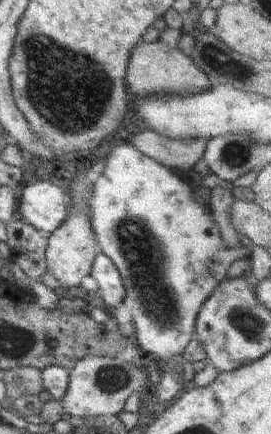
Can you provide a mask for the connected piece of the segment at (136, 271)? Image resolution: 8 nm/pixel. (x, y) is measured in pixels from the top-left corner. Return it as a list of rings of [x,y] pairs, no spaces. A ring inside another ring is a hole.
[[[108,141],[98,154],[106,155],[105,167],[100,175],[93,175],[93,187],[91,187],[91,199],[89,199],[89,211],[91,211],[91,227],[95,233],[95,239],[98,243],[99,251],[107,255],[119,270],[125,286],[125,297],[121,301],[121,306],[130,313],[131,319],[135,324],[135,336],[133,341],[137,346],[141,346],[145,354],[153,355],[162,365],[169,359],[181,355],[185,351],[191,339],[195,338],[196,317],[199,310],[203,307],[207,298],[215,291],[218,285],[225,279],[229,267],[238,259],[245,259],[251,255],[251,247],[244,245],[227,247],[224,245],[223,238],[219,231],[215,218],[211,210],[198,203],[194,197],[196,192],[196,182],[185,178],[180,173],[159,164],[151,157],[143,154],[131,142],[129,143],[112,143]]]

